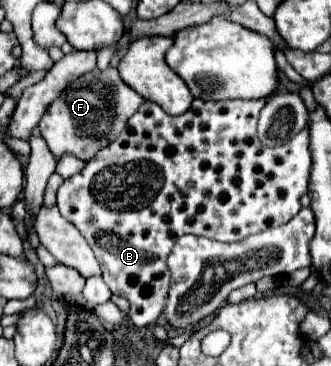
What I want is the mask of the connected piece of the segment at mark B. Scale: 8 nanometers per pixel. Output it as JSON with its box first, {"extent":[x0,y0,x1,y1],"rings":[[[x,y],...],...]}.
{"extent":[57,100,311,326],"rings":[[[193,100],[193,106],[181,114],[181,116],[169,116],[163,108],[159,108],[159,104],[155,102],[145,102],[143,108],[139,108],[139,112],[135,112],[135,116],[131,116],[131,120],[127,122],[127,130],[123,130],[123,136],[119,136],[119,140],[115,140],[115,144],[111,144],[111,148],[105,148],[103,152],[97,152],[93,160],[89,160],[83,168],[83,172],[75,174],[71,180],[65,180],[65,184],[59,188],[57,192],[57,208],[61,210],[61,214],[75,224],[75,228],[85,236],[85,240],[91,244],[99,264],[101,264],[101,274],[105,284],[111,288],[113,294],[123,296],[131,302],[131,310],[129,310],[129,320],[135,326],[151,326],[153,322],[157,322],[159,314],[165,308],[165,298],[167,298],[167,288],[169,288],[169,272],[167,272],[167,256],[175,244],[175,240],[183,234],[195,234],[195,236],[207,236],[219,242],[235,242],[241,238],[247,238],[251,234],[263,232],[267,228],[275,228],[279,224],[285,224],[287,220],[291,220],[299,210],[301,210],[301,196],[307,194],[307,186],[309,186],[309,174],[311,174],[311,150],[309,150],[309,128],[303,128],[303,132],[299,132],[293,140],[289,140],[289,144],[283,144],[283,148],[269,148],[263,146],[257,138],[257,118],[259,118],[259,110],[263,108],[265,100],[221,100],[221,102],[203,102],[203,100]]]}

